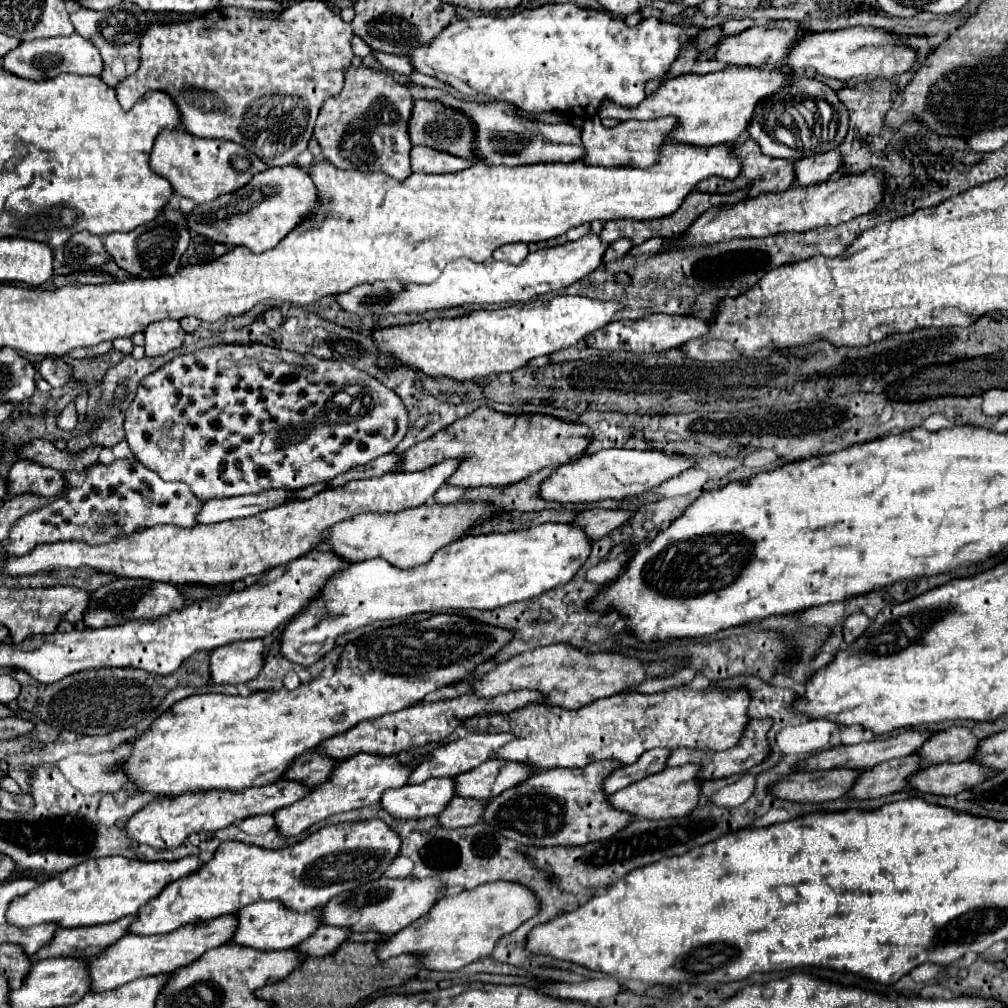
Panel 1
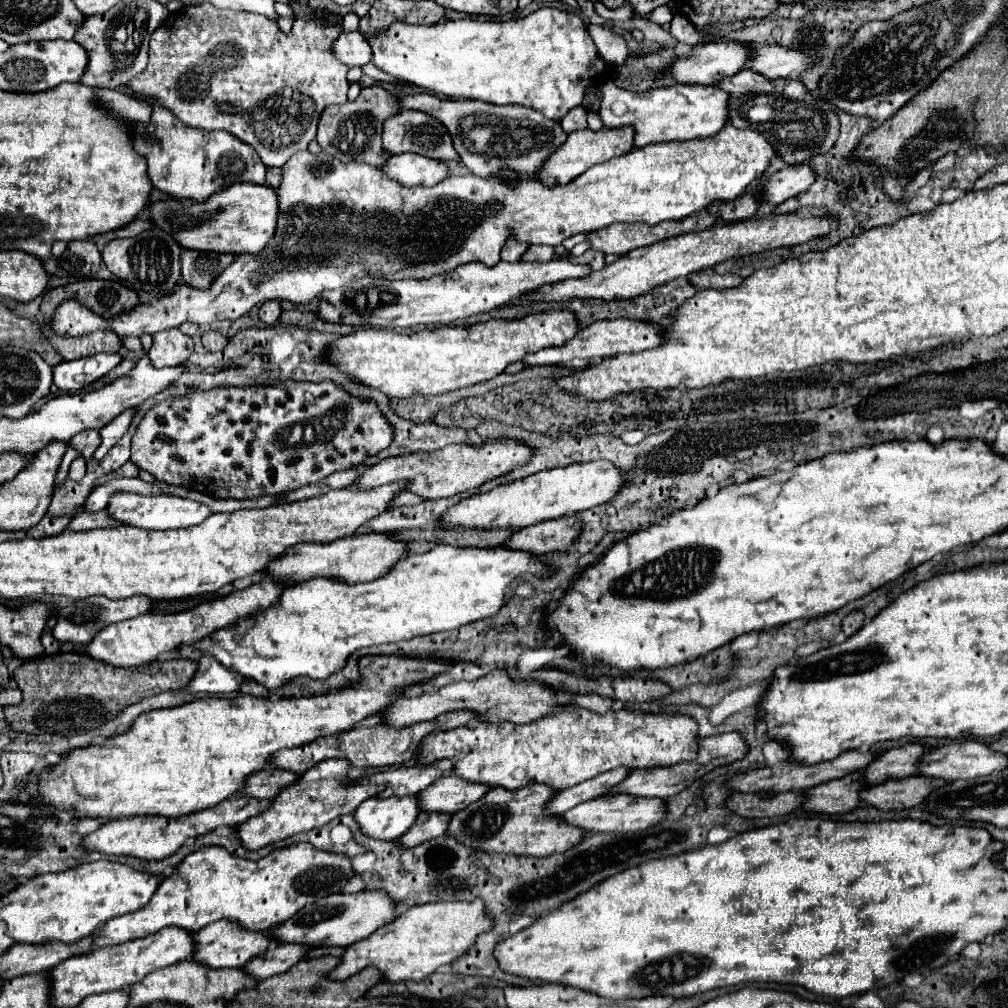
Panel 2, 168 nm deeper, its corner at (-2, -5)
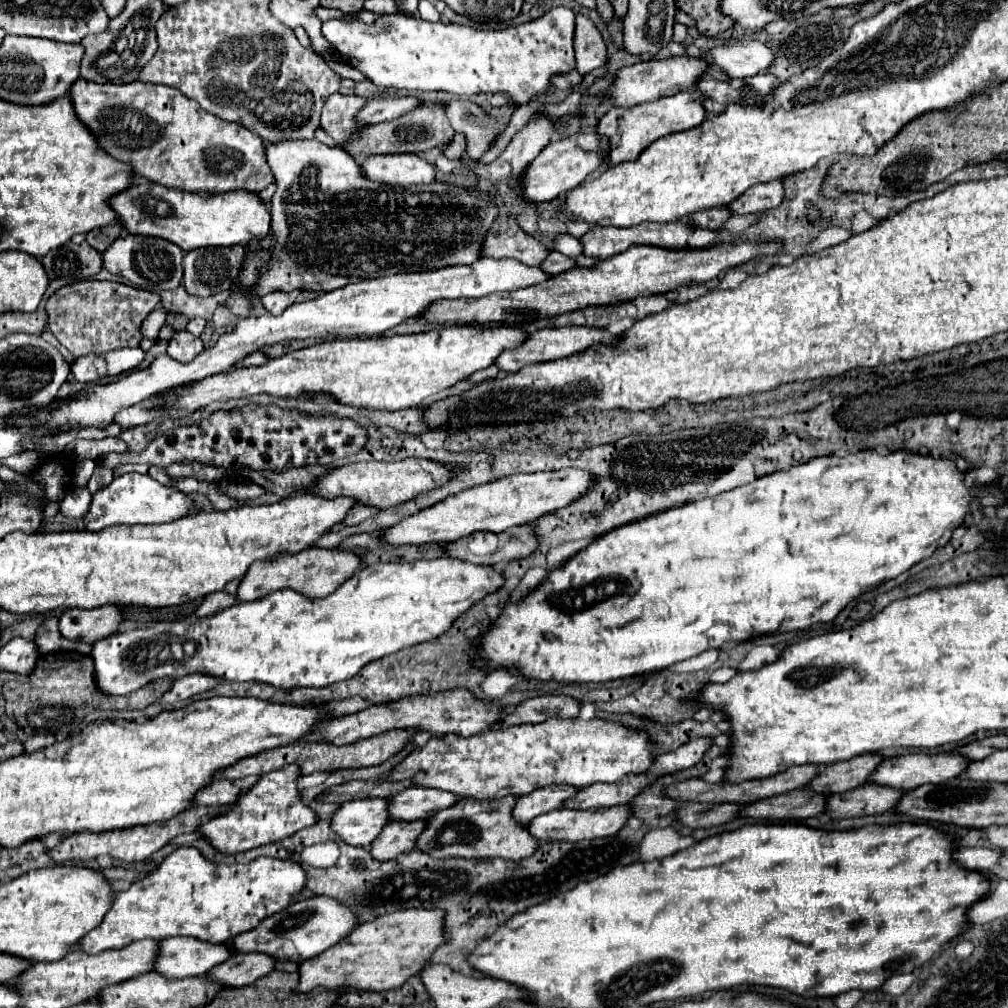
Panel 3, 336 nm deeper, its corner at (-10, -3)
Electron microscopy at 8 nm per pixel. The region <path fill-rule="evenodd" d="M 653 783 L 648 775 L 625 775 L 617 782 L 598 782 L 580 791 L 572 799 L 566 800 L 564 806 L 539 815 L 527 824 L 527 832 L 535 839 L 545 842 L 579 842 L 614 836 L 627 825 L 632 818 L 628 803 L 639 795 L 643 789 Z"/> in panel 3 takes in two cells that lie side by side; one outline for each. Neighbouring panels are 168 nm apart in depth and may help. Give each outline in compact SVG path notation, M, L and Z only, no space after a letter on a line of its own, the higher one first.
M627 774L617 782L598 782L580 788L576 796L566 800L564 805L570 809L585 810L628 804L651 783L648 775Z
M627 804L618 806L595 808L595 809L570 809L565 805L560 809L555 809L539 815L527 824L527 832L535 839L545 842L579 842L603 837L614 836L627 825L630 825L632 818Z

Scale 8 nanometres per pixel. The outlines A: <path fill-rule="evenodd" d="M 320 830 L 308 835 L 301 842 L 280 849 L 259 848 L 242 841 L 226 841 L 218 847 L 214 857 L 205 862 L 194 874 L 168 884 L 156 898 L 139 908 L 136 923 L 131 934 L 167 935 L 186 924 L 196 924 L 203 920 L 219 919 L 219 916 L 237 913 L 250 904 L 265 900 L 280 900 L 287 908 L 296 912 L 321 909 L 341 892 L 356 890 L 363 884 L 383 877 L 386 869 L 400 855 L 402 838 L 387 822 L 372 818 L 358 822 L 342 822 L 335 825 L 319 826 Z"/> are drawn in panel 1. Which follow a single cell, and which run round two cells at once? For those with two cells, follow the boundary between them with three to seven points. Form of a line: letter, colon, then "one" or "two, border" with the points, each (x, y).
A: one

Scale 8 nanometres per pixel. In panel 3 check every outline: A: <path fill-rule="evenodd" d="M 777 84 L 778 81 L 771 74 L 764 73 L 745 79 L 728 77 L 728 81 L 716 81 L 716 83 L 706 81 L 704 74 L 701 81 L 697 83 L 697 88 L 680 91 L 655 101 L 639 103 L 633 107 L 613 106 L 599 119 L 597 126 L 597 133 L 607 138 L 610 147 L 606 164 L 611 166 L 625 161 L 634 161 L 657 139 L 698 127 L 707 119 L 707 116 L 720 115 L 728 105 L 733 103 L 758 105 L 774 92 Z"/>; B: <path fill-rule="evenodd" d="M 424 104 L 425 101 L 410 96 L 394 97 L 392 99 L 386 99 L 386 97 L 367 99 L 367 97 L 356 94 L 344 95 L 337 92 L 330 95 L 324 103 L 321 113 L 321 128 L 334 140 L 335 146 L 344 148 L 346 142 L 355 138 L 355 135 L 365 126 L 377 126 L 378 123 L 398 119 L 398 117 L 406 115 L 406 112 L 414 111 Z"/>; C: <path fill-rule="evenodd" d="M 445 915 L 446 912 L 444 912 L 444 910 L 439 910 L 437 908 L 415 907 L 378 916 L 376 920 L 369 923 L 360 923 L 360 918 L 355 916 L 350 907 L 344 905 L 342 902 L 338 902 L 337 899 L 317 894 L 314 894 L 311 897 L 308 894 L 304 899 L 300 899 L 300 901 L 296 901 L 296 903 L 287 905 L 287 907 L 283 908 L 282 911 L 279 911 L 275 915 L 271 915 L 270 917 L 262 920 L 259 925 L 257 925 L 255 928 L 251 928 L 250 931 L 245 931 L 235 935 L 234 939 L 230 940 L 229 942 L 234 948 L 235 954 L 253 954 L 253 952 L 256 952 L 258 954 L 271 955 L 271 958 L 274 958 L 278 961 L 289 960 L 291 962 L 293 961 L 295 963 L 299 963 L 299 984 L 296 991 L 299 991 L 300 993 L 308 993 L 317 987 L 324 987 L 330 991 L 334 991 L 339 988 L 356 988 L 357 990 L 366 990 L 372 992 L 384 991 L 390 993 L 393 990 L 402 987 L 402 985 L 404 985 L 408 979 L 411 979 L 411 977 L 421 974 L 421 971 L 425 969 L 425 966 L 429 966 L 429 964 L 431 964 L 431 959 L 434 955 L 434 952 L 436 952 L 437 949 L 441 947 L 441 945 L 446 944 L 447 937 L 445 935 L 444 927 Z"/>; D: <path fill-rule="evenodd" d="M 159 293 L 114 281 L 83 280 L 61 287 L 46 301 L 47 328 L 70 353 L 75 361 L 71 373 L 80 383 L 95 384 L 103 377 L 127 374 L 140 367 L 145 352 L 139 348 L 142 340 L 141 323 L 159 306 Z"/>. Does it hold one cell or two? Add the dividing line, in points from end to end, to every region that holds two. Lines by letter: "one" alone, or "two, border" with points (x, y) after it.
A: two, border (697, 88), (704, 97), (703, 106), (706, 109), (707, 115)
B: two, border (369, 99), (354, 116), (364, 126)
C: two, border (361, 924), (358, 924), (335, 945), (307, 958), (300, 964)
D: two, border (138, 347), (112, 349), (103, 354), (89, 353), (76, 358)

